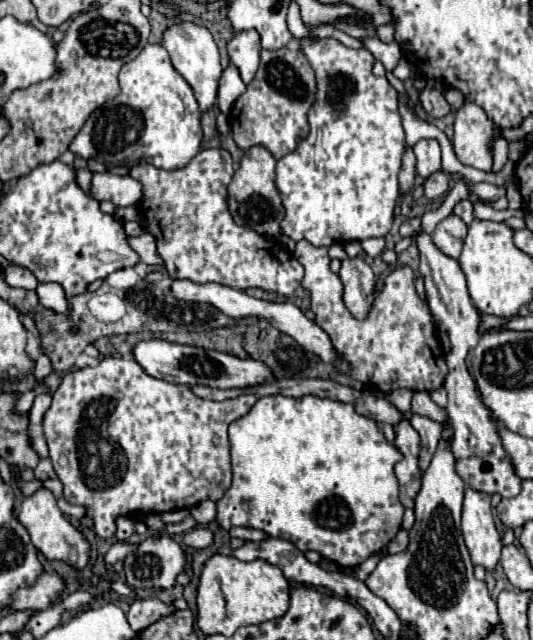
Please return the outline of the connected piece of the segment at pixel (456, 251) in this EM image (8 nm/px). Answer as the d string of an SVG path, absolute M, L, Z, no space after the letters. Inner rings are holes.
M448 215L436 225L432 233L432 241L444 255L458 259L462 253L462 241L466 239L466 229L468 227L460 217Z

